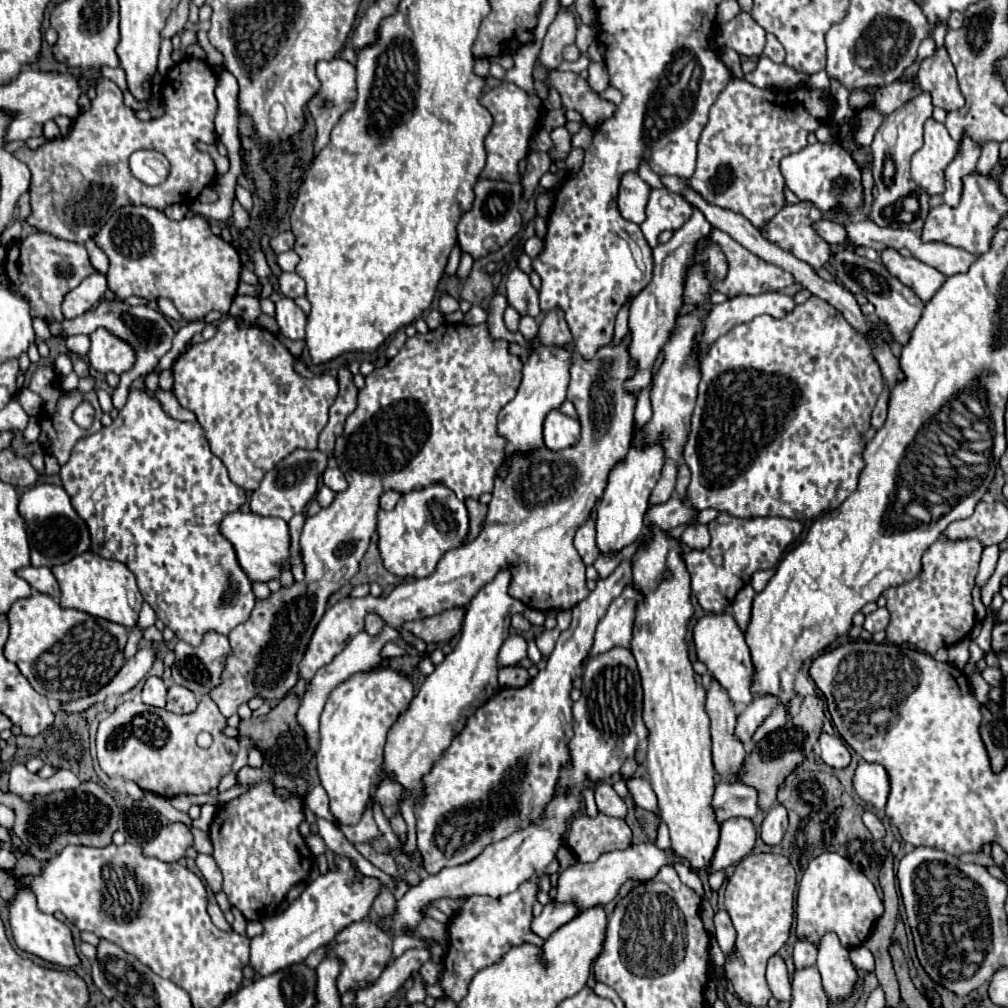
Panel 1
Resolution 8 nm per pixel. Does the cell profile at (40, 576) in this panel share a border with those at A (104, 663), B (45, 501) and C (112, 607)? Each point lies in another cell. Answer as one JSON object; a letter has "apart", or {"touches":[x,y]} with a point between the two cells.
{"A":{"touches":[46,594]},"B":{"touches":[40,566]},"C":{"touches":[57,582]}}

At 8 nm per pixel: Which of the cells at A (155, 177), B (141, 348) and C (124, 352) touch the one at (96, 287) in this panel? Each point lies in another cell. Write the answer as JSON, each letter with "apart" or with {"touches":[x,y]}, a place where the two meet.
{"A":"apart","B":{"touches":[84,312]},"C":"apart"}

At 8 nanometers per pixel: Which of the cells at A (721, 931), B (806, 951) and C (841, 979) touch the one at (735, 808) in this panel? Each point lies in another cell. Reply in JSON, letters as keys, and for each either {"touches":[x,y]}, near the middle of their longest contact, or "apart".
{"A":"apart","B":"apart","C":"apart"}

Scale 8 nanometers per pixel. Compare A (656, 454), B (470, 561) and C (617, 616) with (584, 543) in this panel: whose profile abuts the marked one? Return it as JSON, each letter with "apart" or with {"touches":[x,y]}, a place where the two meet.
{"A":{"touches":[596,534]},"B":{"touches":[575,545]},"C":"apart"}

